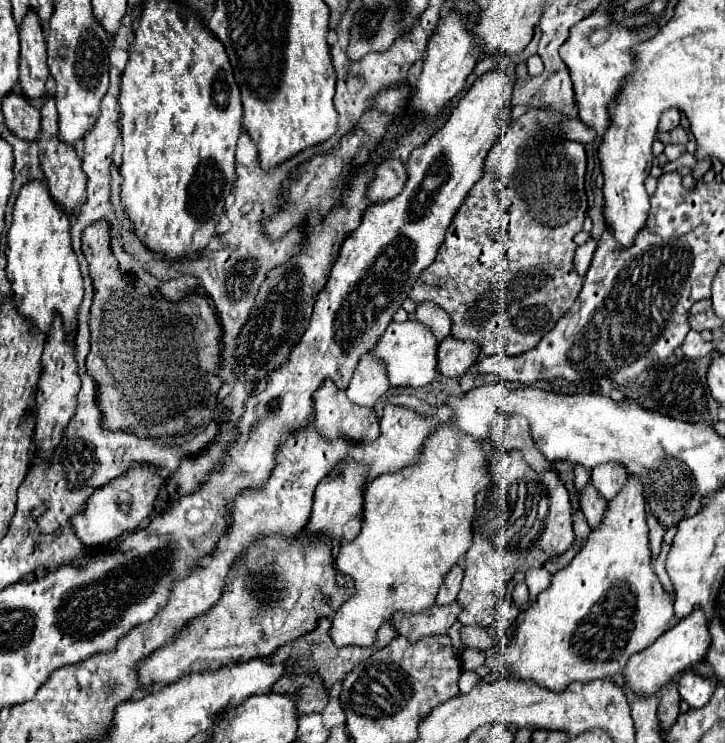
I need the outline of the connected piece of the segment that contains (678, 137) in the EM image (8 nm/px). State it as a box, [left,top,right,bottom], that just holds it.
[661,127,689,145]

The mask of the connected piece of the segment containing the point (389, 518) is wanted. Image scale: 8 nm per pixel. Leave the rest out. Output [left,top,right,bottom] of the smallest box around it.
[329,419,491,647]

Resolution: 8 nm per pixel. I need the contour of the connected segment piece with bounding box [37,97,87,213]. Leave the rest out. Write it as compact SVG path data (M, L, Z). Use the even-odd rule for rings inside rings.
M47 97L43 107L41 107L41 131L39 131L37 145L39 145L41 171L43 171L45 179L47 179L49 195L55 199L55 203L61 209L65 209L65 213L73 213L75 209L79 209L85 203L87 179L83 177L81 159L77 157L75 149L71 145L65 145L63 141L57 139L57 109L55 109L55 101L51 97Z

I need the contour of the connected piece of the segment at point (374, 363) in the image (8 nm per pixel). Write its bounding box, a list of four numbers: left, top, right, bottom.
[347,351,389,407]

